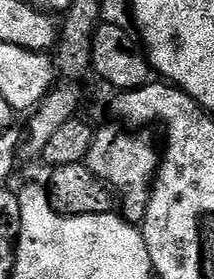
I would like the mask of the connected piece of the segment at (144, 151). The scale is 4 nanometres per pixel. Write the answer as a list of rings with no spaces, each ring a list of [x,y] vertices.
[[[114,125],[103,126],[92,133],[91,147],[85,164],[89,172],[93,172],[93,176],[100,178],[117,195],[123,219],[132,224],[139,224],[149,208],[151,187],[155,184],[155,175],[159,173],[161,154],[160,151],[154,150],[155,138],[150,134],[150,129]]]

